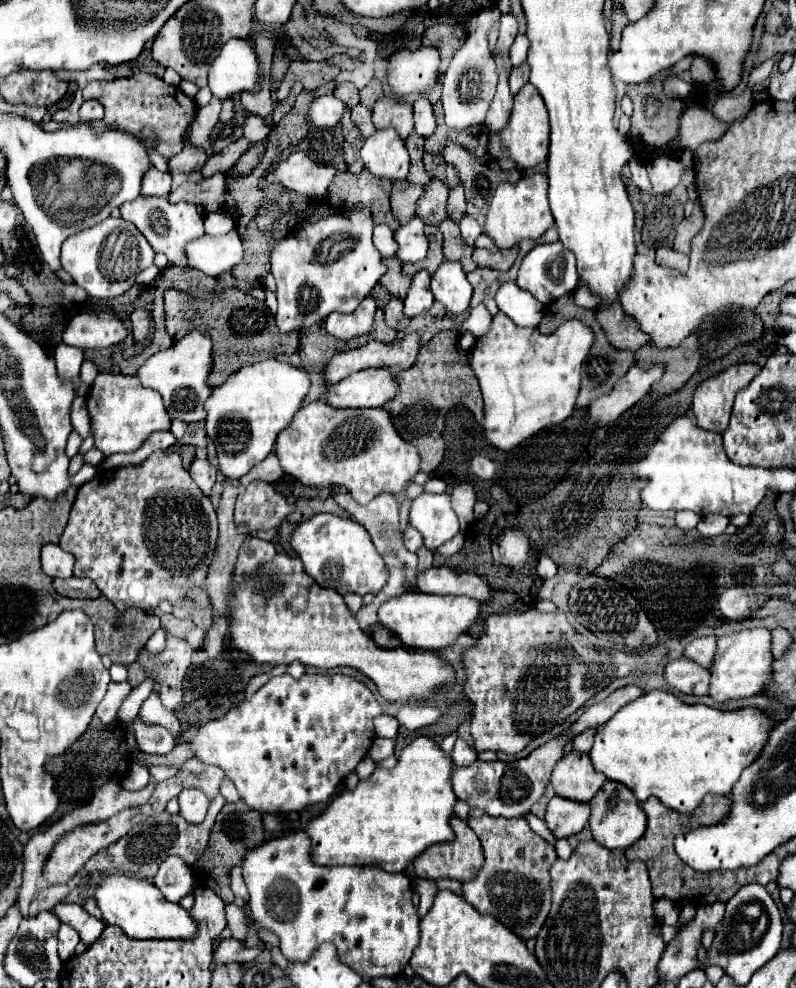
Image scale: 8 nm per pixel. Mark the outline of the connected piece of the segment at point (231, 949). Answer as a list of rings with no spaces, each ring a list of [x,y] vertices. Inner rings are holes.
[[[218,939],[212,957],[214,957],[214,965],[230,965],[230,963],[242,965],[242,963],[250,963],[262,949],[264,943],[258,943],[256,947],[246,947],[236,939]]]

